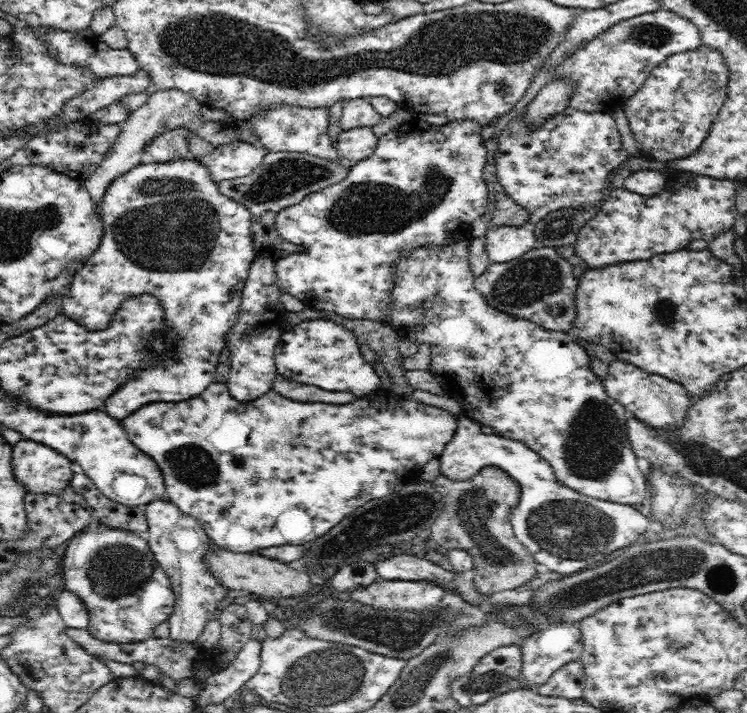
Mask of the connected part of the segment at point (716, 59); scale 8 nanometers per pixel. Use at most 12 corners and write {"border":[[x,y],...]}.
{"border":[[704,44],[653,68],[623,106],[642,156],[696,152],[728,96]]}

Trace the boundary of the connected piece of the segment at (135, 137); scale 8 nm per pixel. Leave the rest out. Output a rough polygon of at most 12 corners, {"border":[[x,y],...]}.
{"border":[[179,88],[150,93],[82,182],[98,211],[112,180],[172,128],[198,130],[202,104]]}

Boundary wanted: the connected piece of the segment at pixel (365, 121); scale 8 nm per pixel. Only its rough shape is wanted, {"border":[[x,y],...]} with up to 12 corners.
{"border":[[366,98],[344,99],[340,126],[373,127],[380,115]]}

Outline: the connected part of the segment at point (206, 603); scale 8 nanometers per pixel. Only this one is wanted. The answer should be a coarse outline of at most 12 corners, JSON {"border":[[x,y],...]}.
{"border":[[167,498],[145,506],[148,542],[174,592],[169,638],[188,645],[227,603],[212,543]]}

